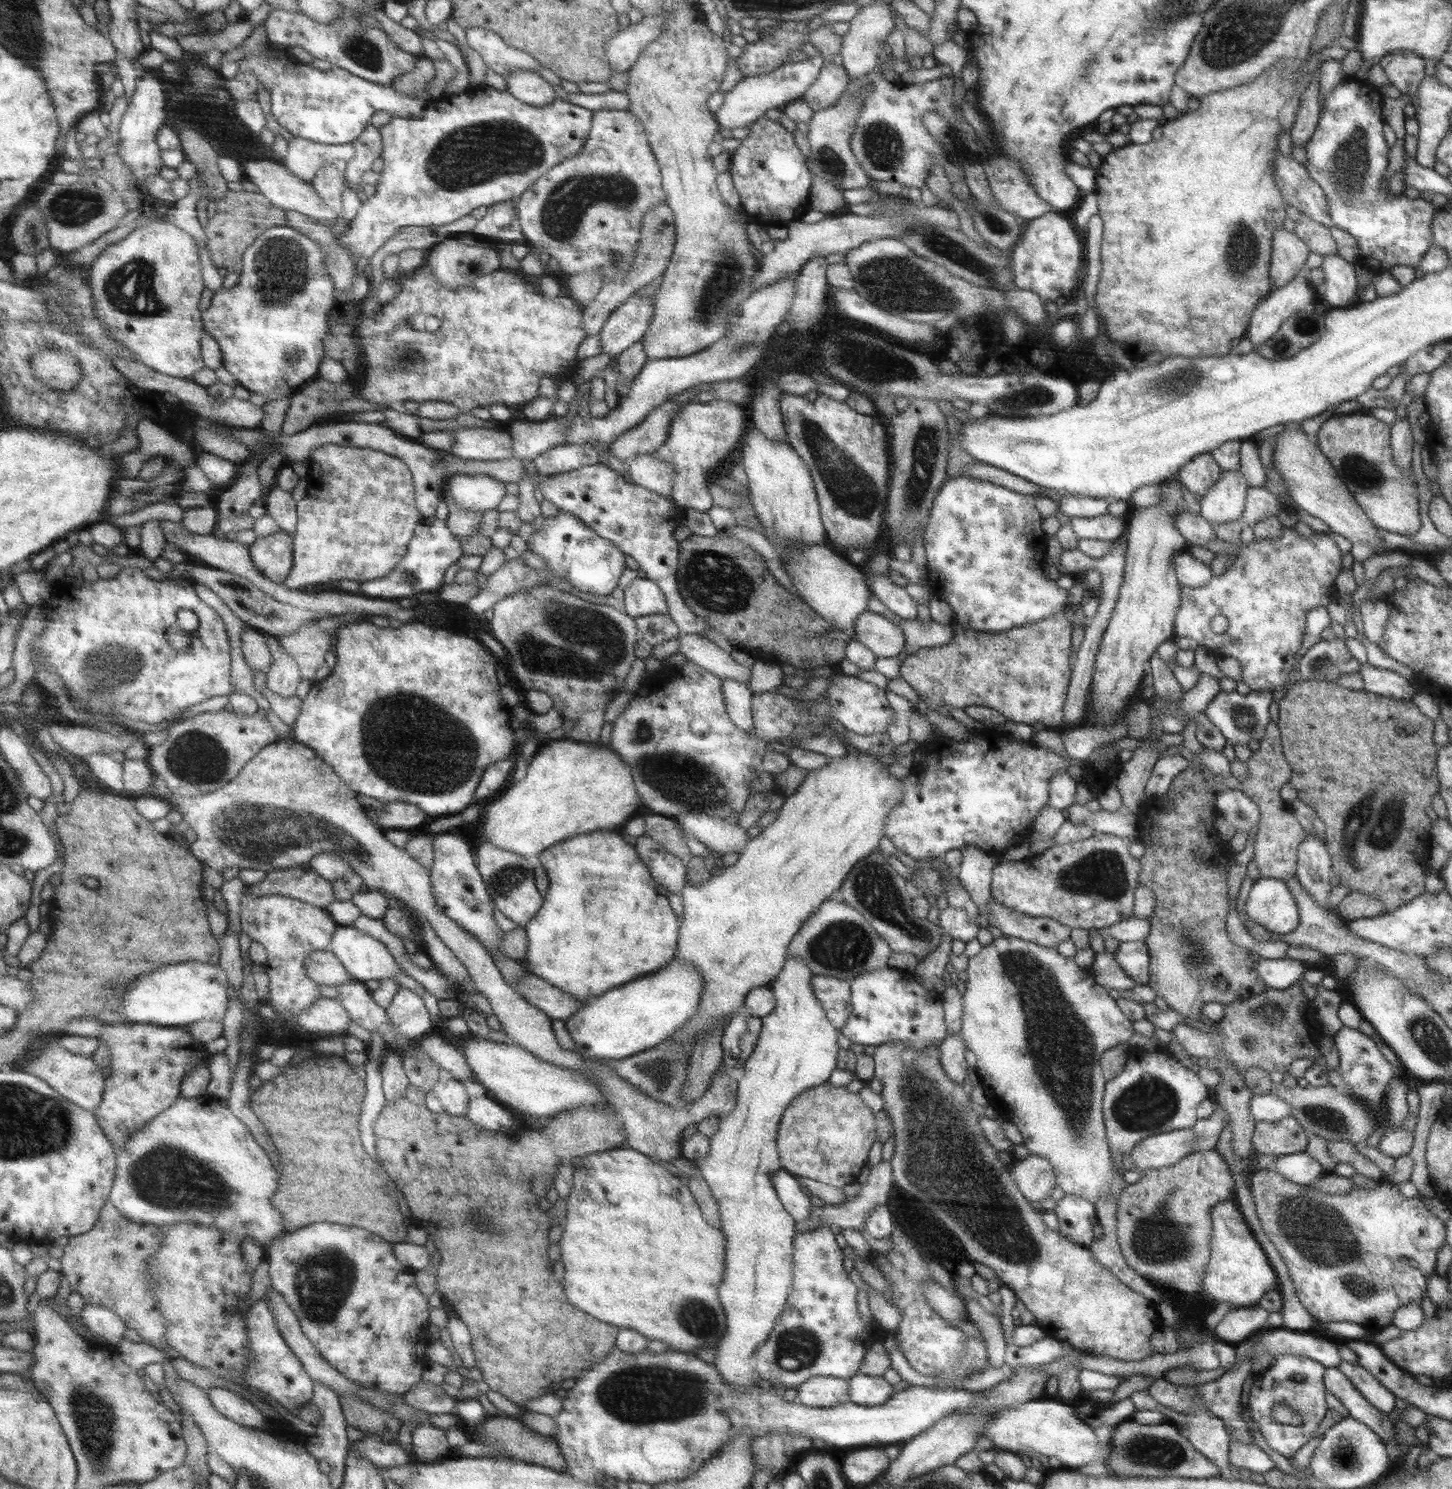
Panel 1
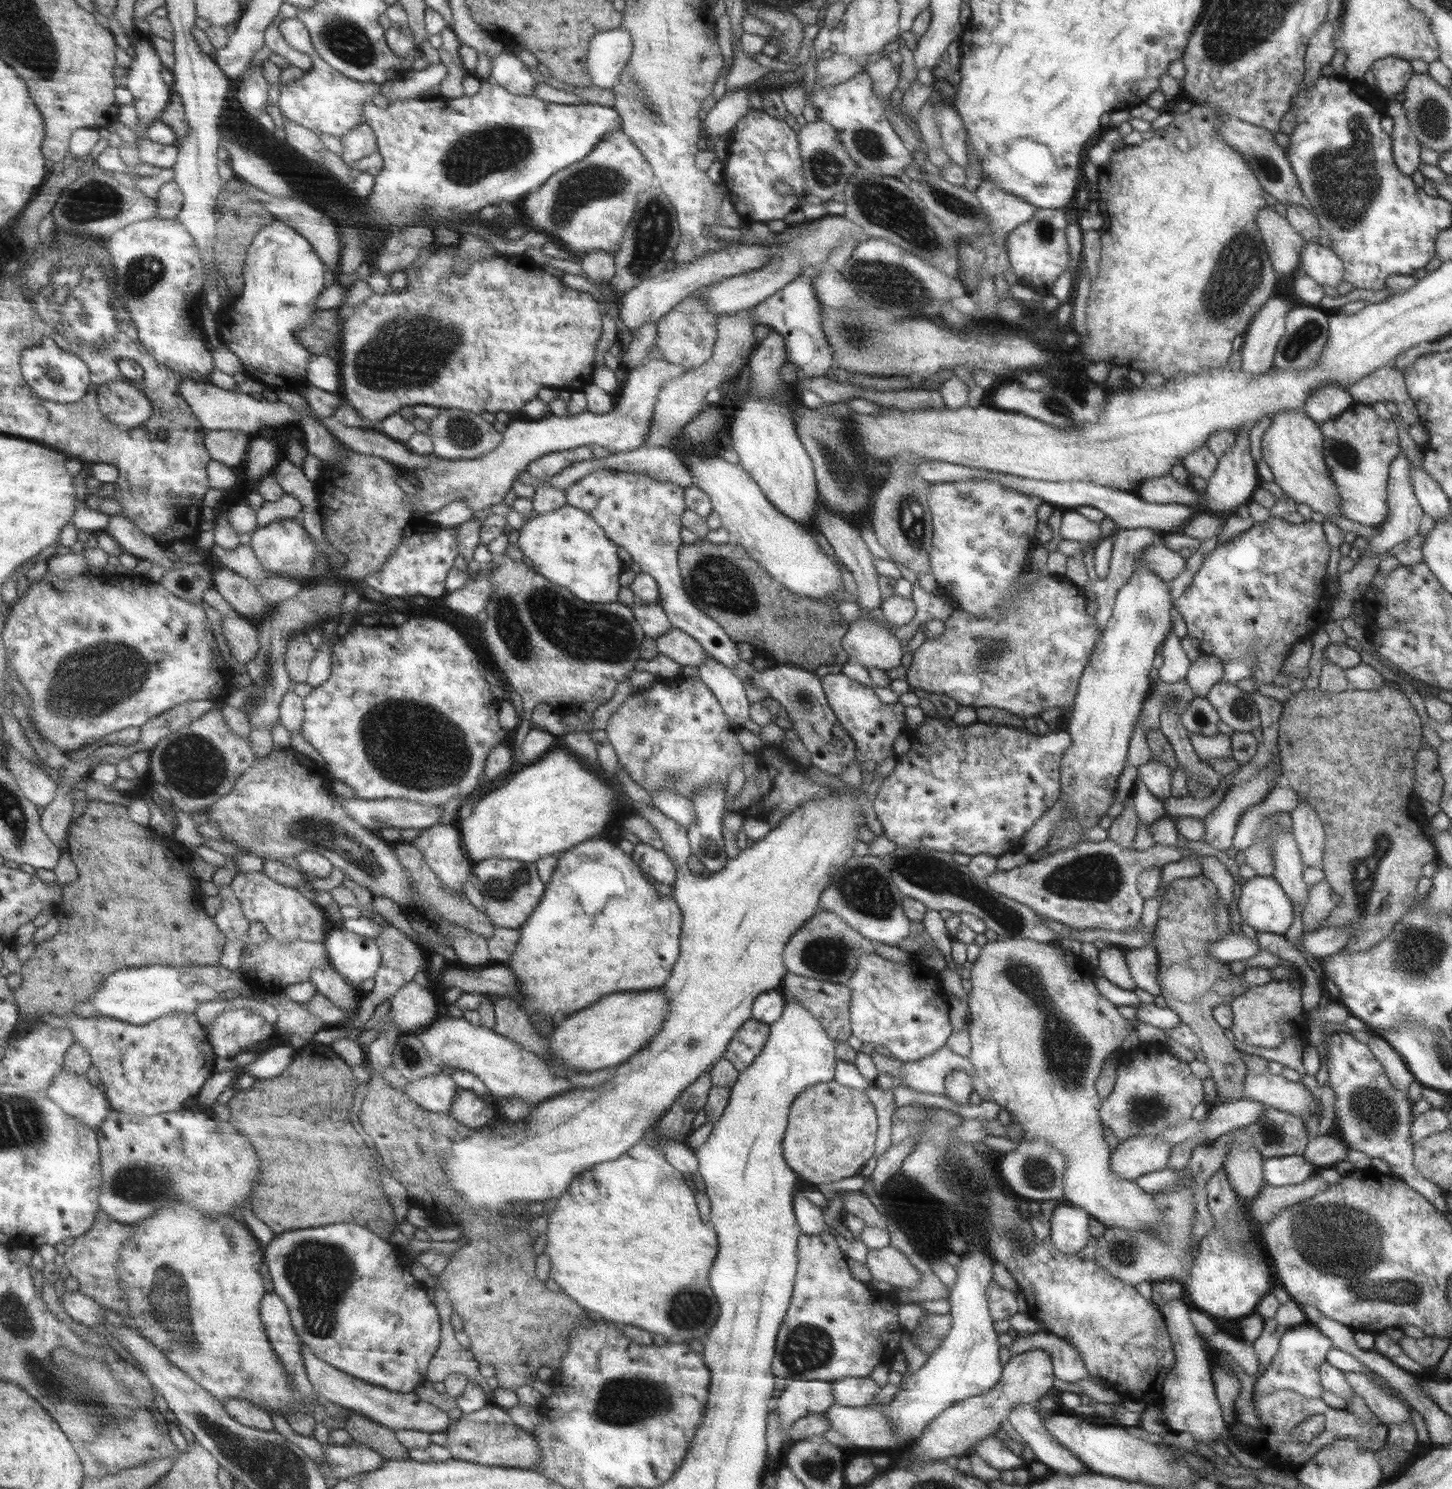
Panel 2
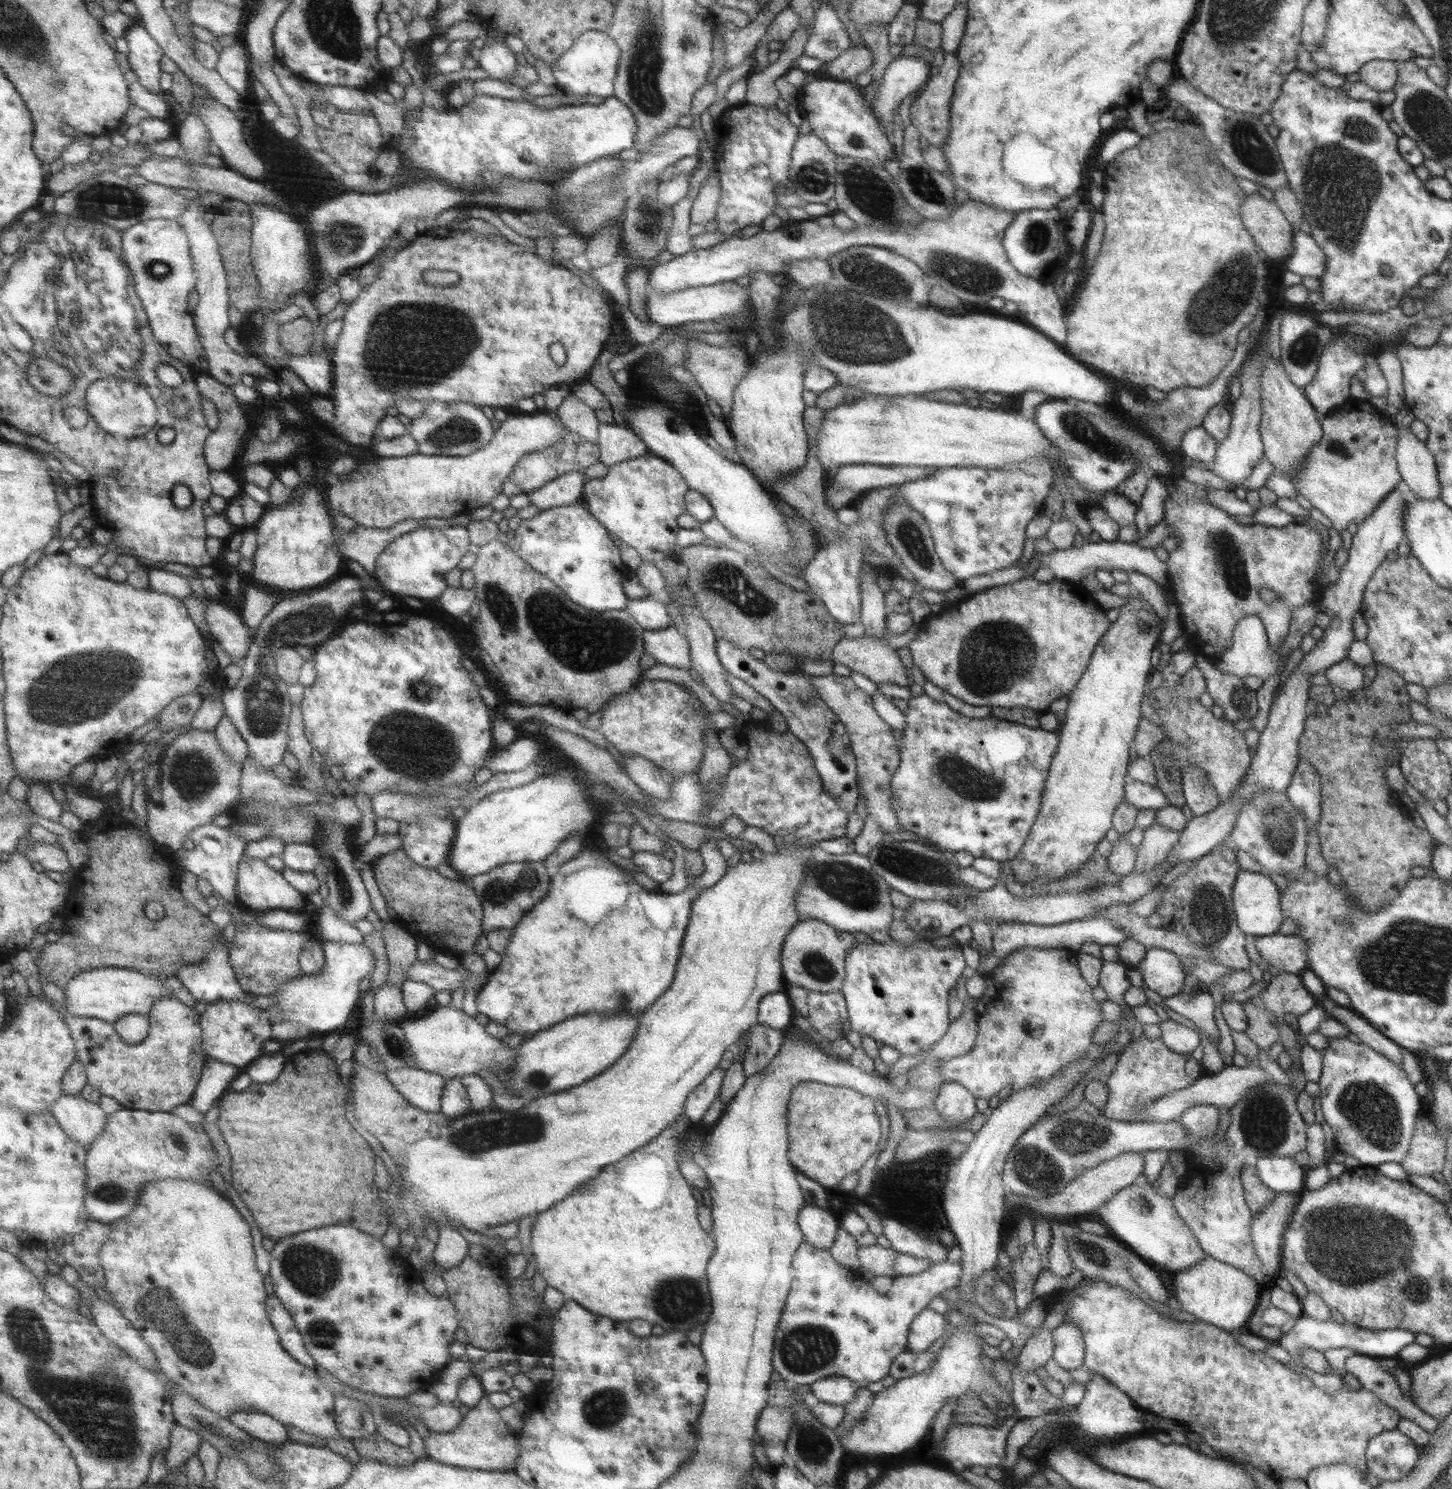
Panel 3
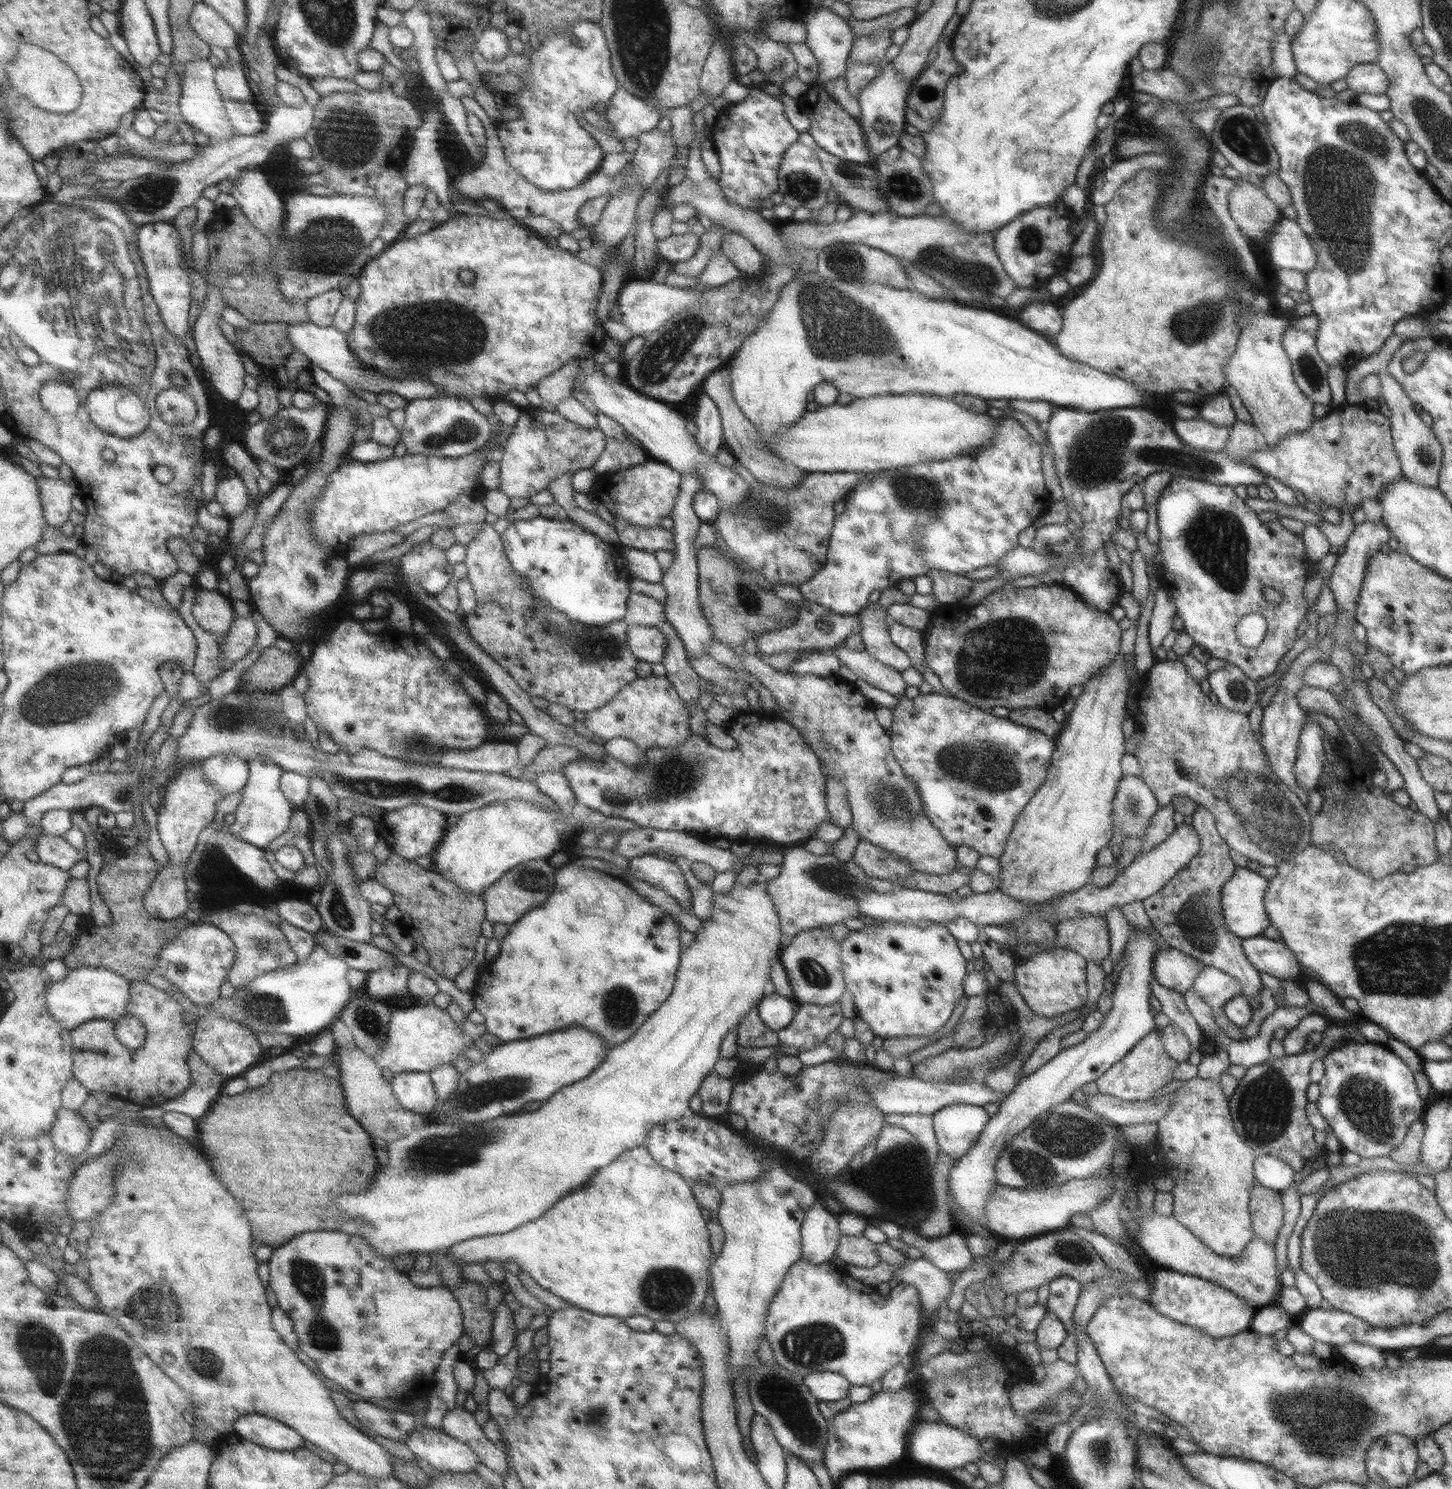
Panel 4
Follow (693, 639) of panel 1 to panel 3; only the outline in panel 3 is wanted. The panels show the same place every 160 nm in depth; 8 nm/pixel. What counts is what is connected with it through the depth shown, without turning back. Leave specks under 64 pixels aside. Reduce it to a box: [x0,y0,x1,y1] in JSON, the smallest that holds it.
[643,626,691,669]

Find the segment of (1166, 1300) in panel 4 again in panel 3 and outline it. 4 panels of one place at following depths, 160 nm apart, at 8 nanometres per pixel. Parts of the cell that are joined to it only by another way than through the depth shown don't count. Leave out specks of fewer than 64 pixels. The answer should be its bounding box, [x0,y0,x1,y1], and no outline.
[1174,1255,1262,1332]

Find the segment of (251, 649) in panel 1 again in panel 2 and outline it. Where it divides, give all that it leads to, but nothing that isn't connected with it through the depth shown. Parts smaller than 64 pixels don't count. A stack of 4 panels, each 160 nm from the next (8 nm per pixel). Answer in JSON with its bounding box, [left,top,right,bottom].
[224,614,261,666]

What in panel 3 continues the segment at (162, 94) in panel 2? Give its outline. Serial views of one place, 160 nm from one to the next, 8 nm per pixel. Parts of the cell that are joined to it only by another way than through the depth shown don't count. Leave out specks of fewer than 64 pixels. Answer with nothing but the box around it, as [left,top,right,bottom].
[126,20,165,94]

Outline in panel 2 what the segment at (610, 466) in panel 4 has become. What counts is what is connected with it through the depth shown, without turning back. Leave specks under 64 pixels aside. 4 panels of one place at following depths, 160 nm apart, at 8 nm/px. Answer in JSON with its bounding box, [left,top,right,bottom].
[407,356,689,513]

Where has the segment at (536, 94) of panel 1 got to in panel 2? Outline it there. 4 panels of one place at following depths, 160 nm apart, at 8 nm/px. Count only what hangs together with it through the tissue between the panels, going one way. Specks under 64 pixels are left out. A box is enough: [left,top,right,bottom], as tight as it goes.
[492,53,538,96]

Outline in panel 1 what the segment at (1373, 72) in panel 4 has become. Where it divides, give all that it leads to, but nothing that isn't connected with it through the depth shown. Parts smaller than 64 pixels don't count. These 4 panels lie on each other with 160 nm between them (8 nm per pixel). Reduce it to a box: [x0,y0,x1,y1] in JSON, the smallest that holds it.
[1381,50,1426,94]

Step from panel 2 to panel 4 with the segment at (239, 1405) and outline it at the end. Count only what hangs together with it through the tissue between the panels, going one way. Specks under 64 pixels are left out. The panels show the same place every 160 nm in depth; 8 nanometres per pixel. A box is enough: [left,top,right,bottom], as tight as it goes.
[235,1414,306,1450]

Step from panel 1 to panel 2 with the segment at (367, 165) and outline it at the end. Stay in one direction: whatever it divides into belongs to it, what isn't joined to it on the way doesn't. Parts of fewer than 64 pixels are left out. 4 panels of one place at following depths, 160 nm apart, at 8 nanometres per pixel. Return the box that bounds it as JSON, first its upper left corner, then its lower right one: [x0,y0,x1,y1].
[343,122,380,169]

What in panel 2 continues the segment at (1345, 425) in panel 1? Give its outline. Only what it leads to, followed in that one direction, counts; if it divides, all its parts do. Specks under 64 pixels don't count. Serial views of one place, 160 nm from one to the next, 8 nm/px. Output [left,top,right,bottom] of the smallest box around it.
[1319,402,1399,529]

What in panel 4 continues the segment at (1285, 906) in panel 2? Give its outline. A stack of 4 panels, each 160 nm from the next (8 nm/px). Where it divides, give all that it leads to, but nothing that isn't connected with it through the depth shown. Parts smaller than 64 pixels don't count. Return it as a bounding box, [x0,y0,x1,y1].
[1222,867,1271,940]

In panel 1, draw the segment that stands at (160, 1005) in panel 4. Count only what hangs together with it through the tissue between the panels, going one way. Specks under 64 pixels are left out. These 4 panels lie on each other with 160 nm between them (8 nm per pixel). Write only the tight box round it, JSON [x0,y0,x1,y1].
[95,1022,214,1150]

